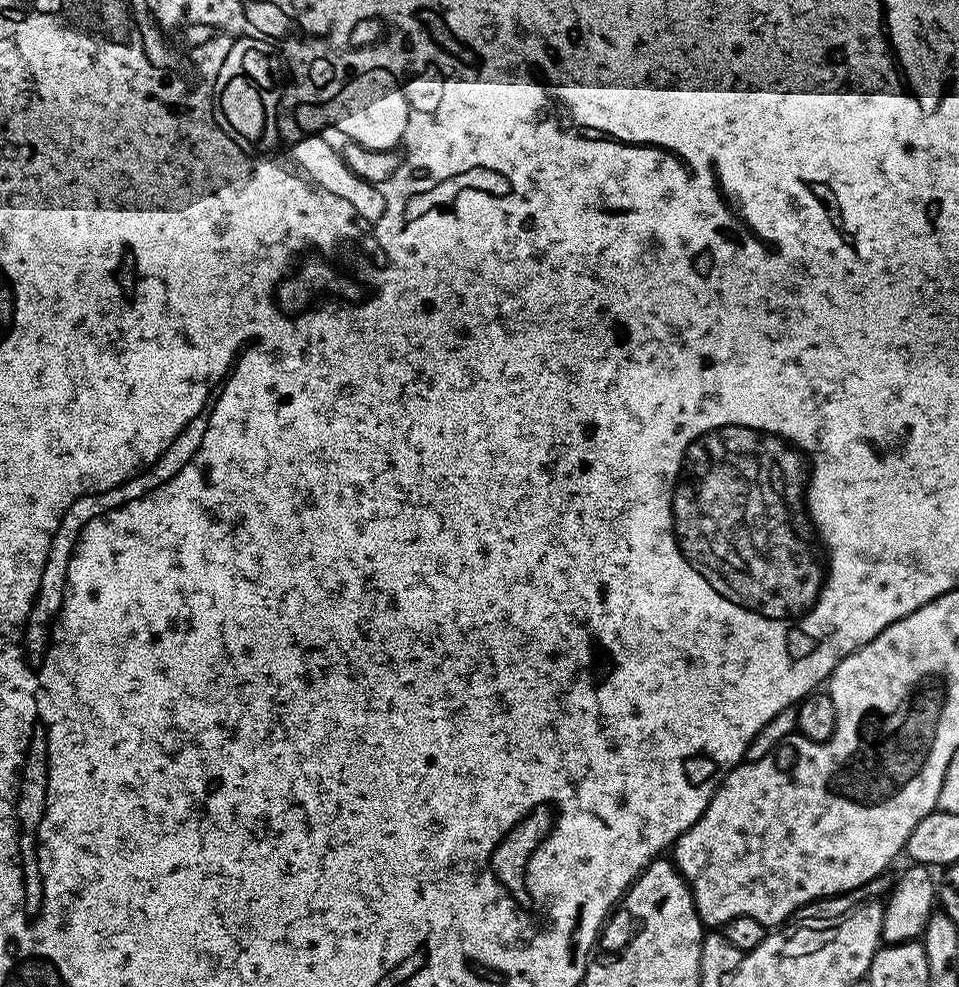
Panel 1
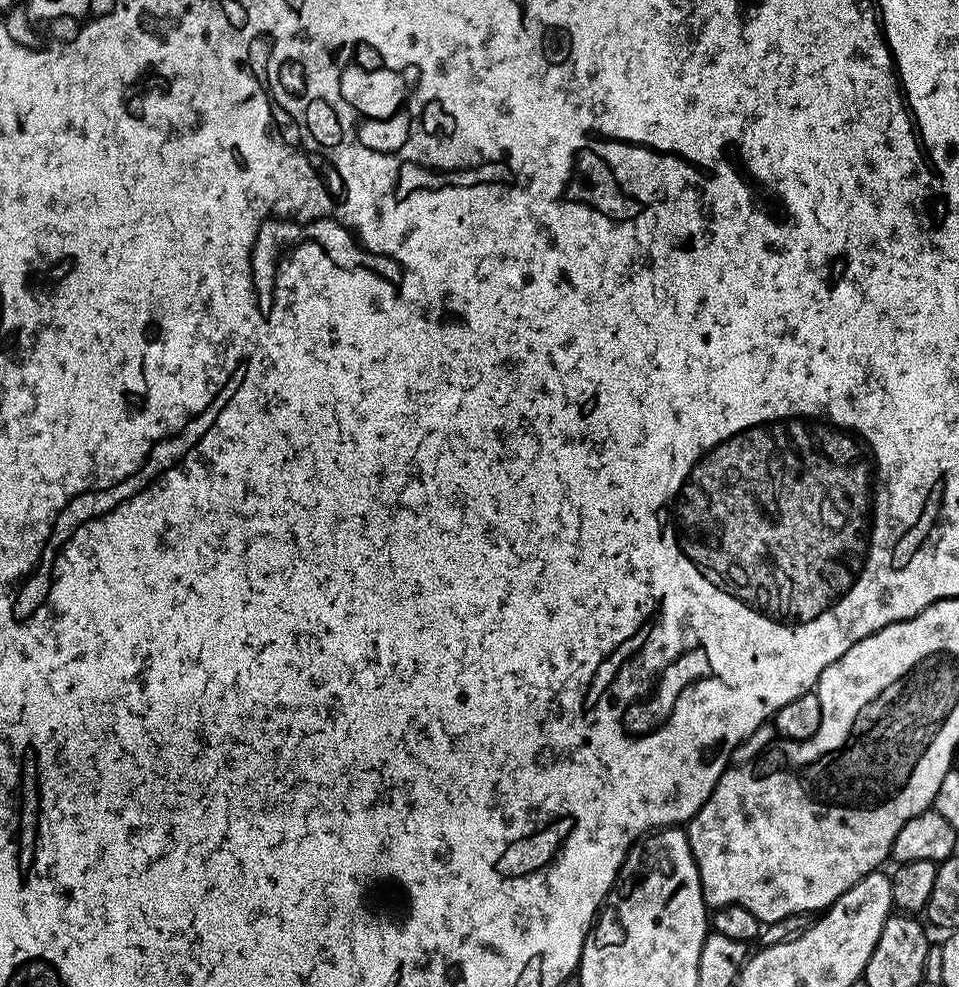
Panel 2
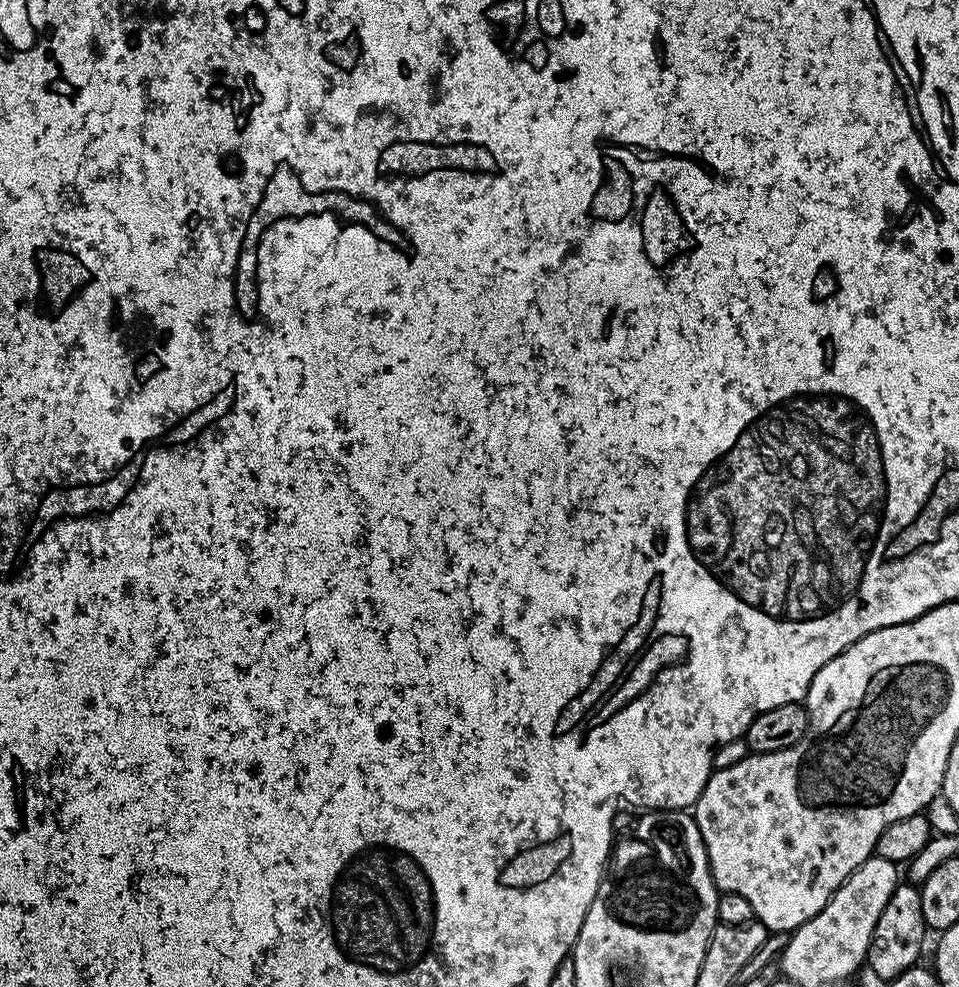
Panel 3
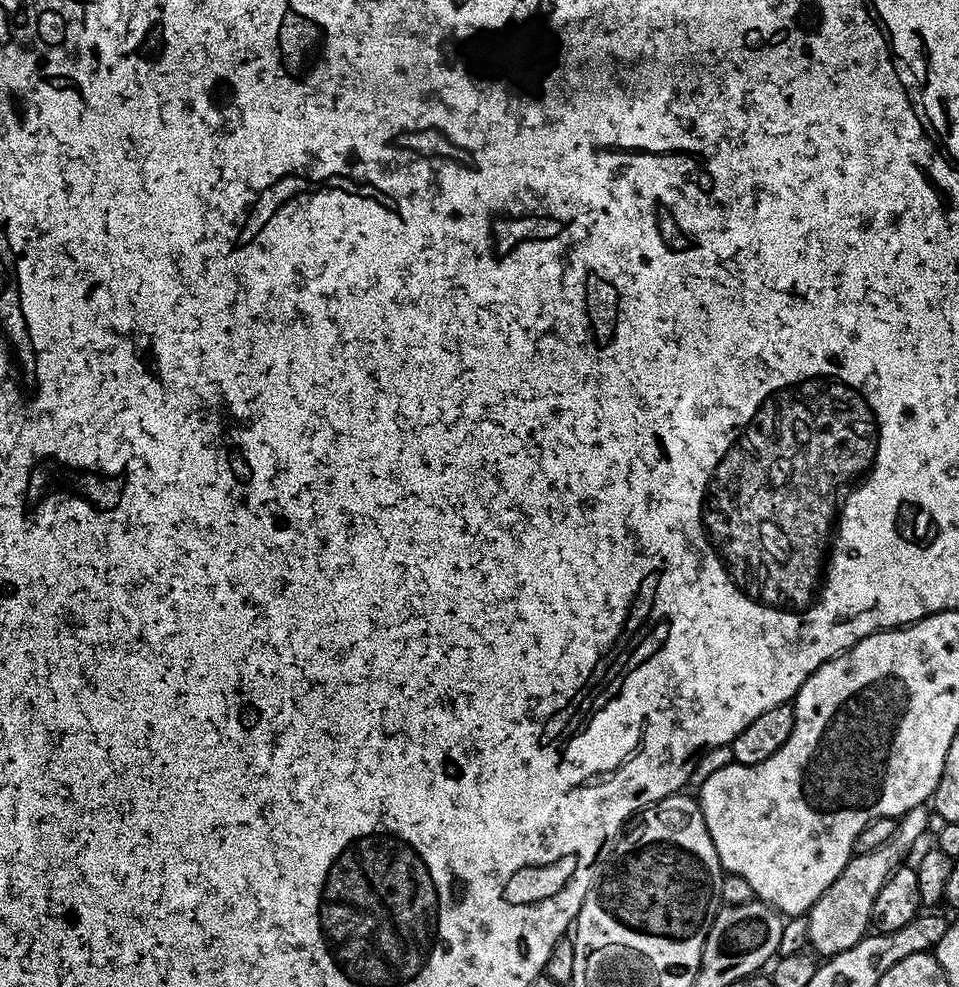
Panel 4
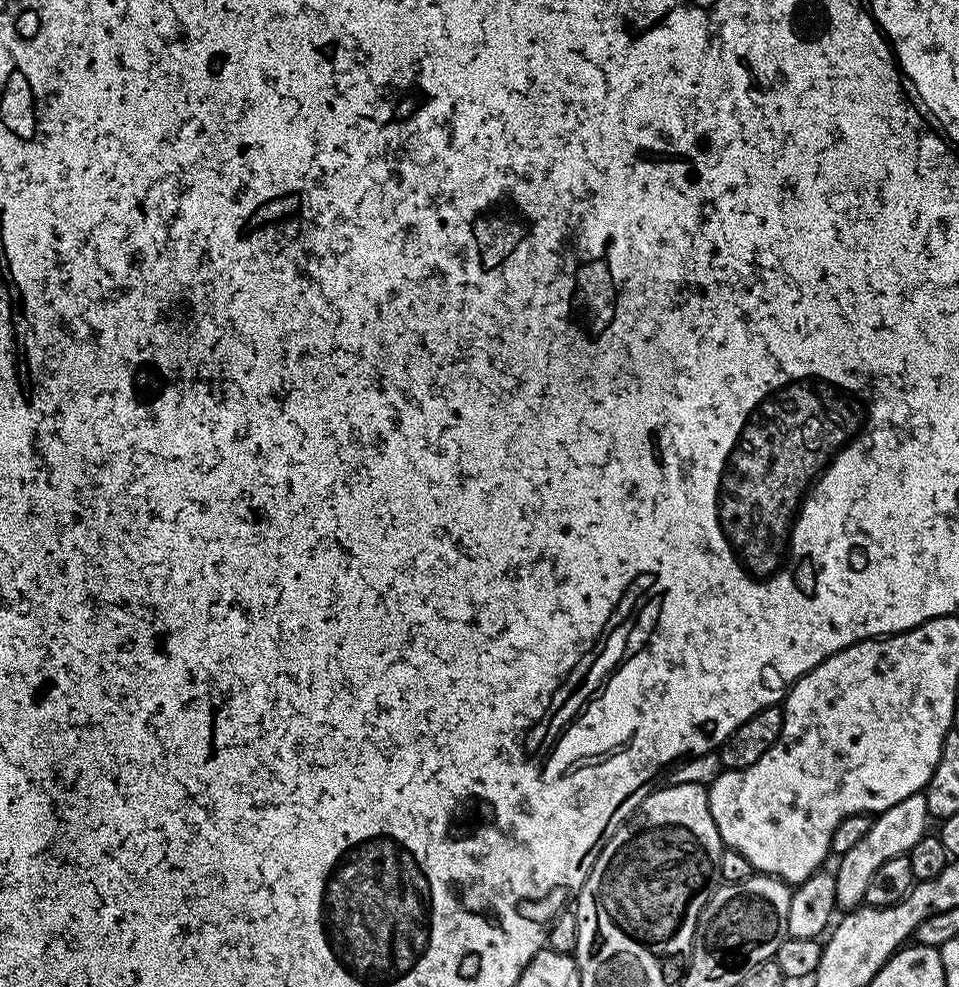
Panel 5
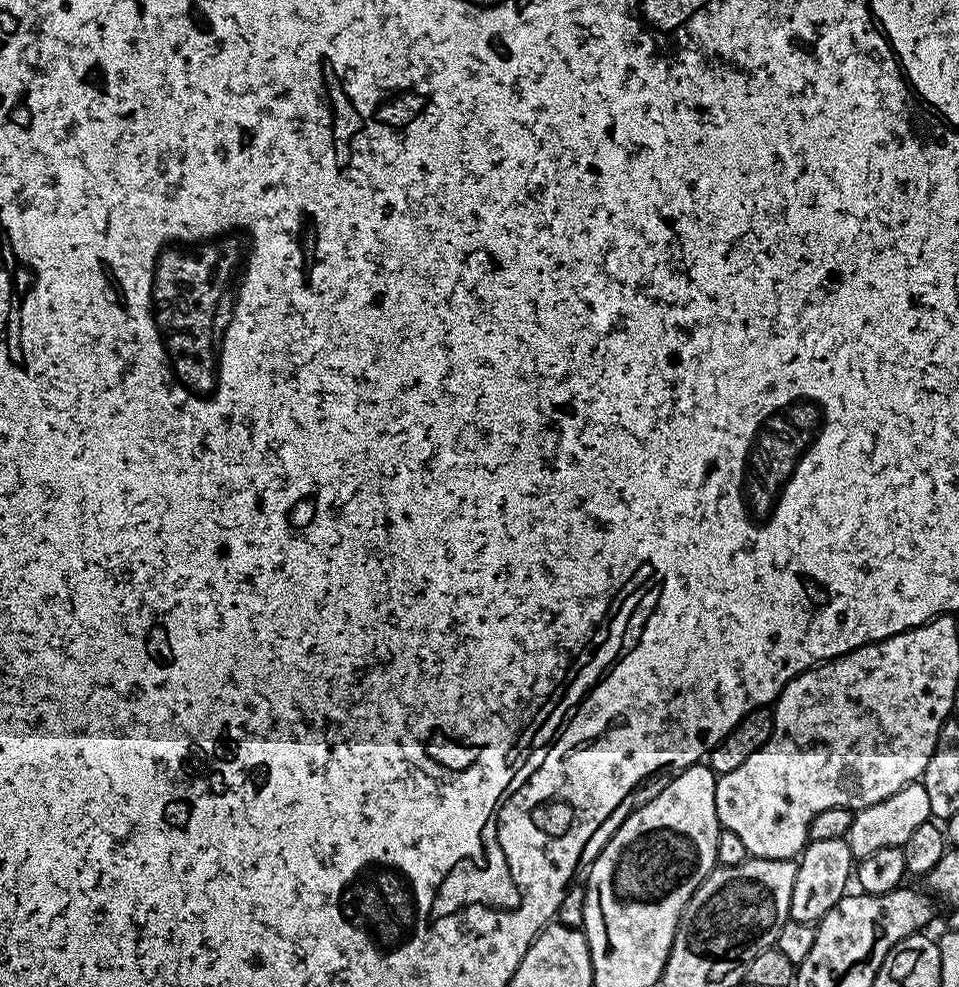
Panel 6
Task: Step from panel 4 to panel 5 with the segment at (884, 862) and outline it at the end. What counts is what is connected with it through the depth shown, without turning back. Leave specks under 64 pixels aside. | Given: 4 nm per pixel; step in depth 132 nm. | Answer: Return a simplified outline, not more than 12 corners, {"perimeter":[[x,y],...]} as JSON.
{"perimeter":[[910,794],[873,819],[834,868],[836,902],[864,904],[874,870],[926,834],[928,797]]}

